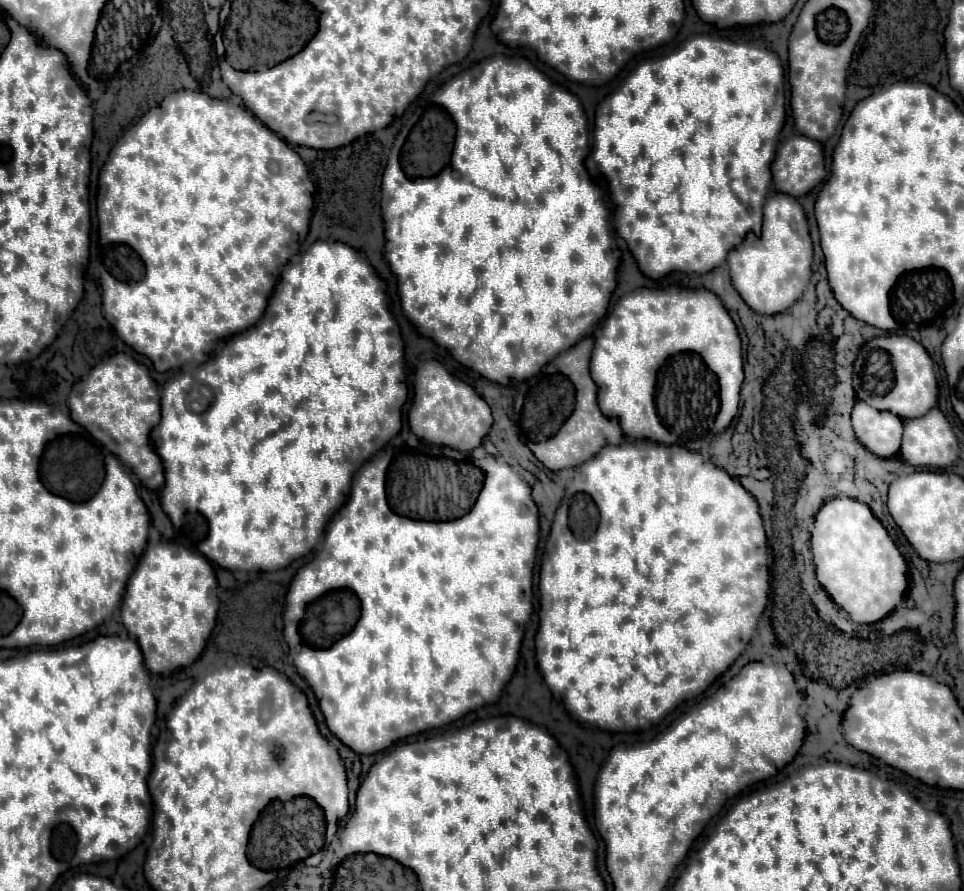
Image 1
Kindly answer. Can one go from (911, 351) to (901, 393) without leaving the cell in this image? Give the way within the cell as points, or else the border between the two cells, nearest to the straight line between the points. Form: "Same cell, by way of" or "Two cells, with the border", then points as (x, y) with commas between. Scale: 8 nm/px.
Same cell, by way of (901, 372)

